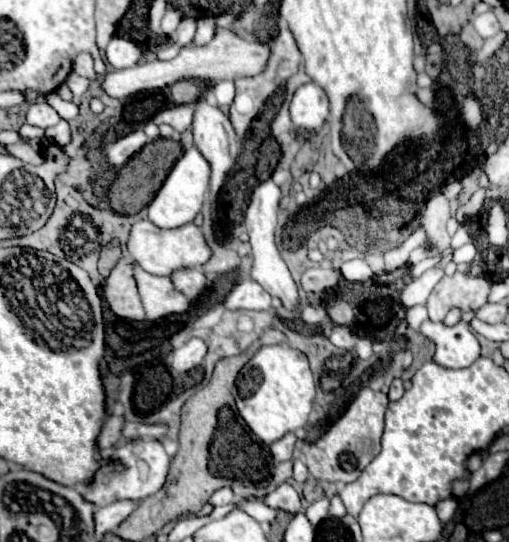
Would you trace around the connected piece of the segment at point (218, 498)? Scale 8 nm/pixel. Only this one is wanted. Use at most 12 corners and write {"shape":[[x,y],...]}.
{"shape":[[218,489],[210,497],[210,505],[226,505],[232,501],[232,489]]}

